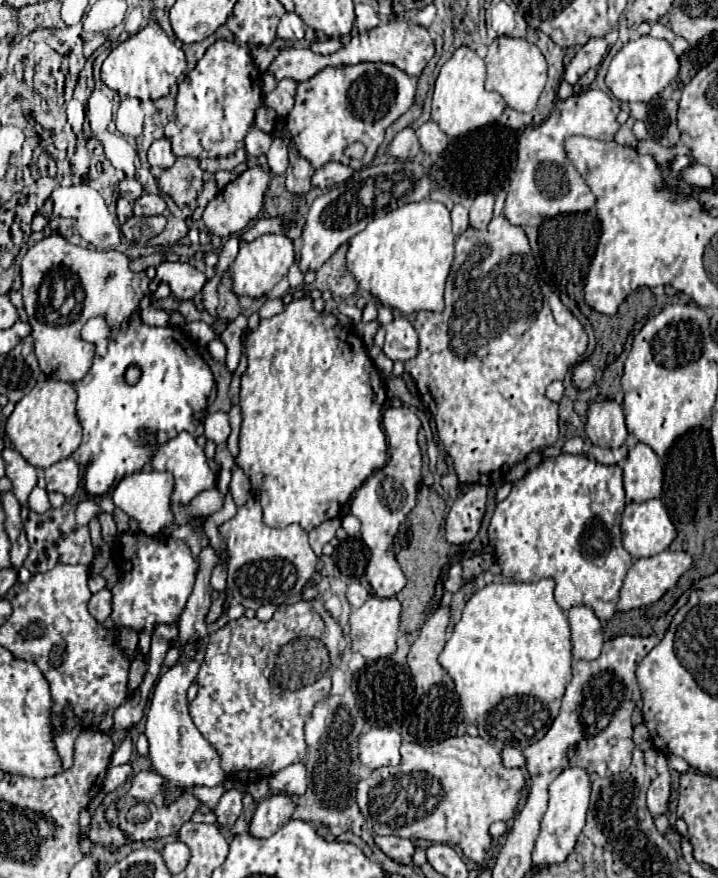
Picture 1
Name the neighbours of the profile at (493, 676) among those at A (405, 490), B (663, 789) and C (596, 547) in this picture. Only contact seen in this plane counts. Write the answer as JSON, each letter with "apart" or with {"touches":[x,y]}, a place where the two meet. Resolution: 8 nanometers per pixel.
{"A":"apart","B":"apart","C":{"touches":[537,581]}}

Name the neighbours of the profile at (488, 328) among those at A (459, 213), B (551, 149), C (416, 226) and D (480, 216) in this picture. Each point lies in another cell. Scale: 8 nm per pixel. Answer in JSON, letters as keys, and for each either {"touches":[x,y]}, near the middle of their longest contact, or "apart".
{"A":{"touches":[463,231]},"B":{"touches":[510,222]},"C":{"touches":[444,286]},"D":{"touches":[482,228]}}

